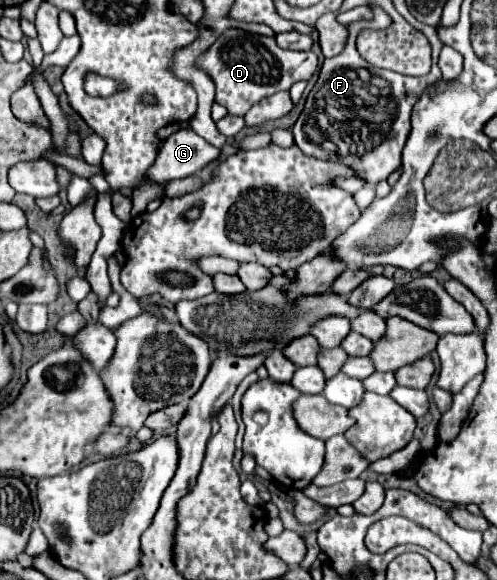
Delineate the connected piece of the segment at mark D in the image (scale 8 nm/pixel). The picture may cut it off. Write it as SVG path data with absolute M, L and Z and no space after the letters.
M228 29L206 55L200 57L198 65L212 75L216 83L216 103L224 105L230 115L244 115L262 97L288 91L298 81L308 81L318 69L318 55L312 51L286 51L276 45L274 37Z

